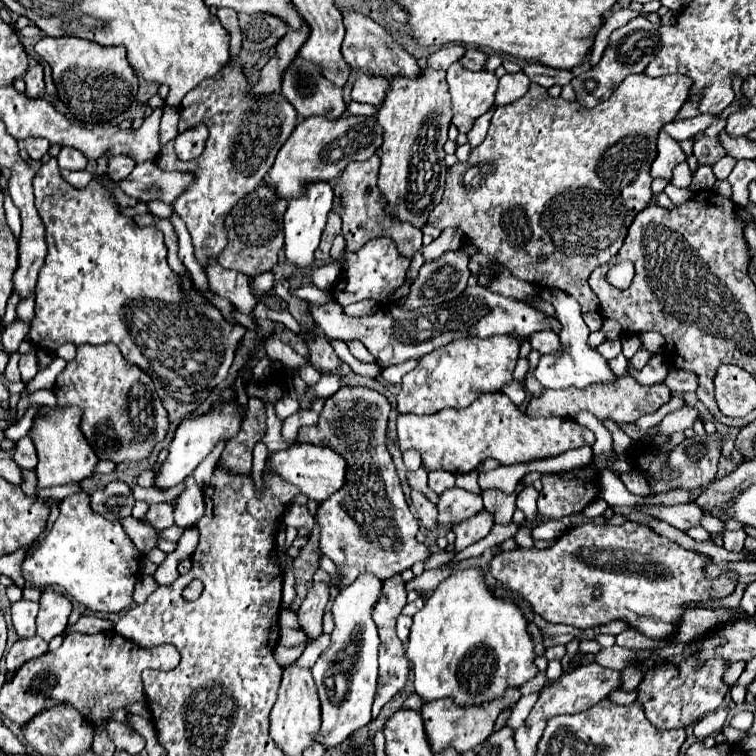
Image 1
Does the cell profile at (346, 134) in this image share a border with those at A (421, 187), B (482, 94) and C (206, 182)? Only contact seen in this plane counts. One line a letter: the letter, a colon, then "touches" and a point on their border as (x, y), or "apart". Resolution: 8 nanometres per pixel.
A: touches (383, 131)
B: apart
C: touches (280, 148)

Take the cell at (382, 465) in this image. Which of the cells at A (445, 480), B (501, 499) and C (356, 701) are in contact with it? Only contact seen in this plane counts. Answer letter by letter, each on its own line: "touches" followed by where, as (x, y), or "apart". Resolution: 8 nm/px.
A: apart
B: apart
C: touches (359, 574)

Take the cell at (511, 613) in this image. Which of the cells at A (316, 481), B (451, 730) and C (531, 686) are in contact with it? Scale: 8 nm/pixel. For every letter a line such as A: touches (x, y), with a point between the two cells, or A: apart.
A: apart
B: touches (473, 704)
C: touches (529, 679)

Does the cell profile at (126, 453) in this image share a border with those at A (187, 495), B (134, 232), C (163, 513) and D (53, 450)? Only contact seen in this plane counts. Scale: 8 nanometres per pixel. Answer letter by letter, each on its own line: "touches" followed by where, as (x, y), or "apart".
A: apart
B: touches (137, 367)
C: apart
D: touches (80, 427)

